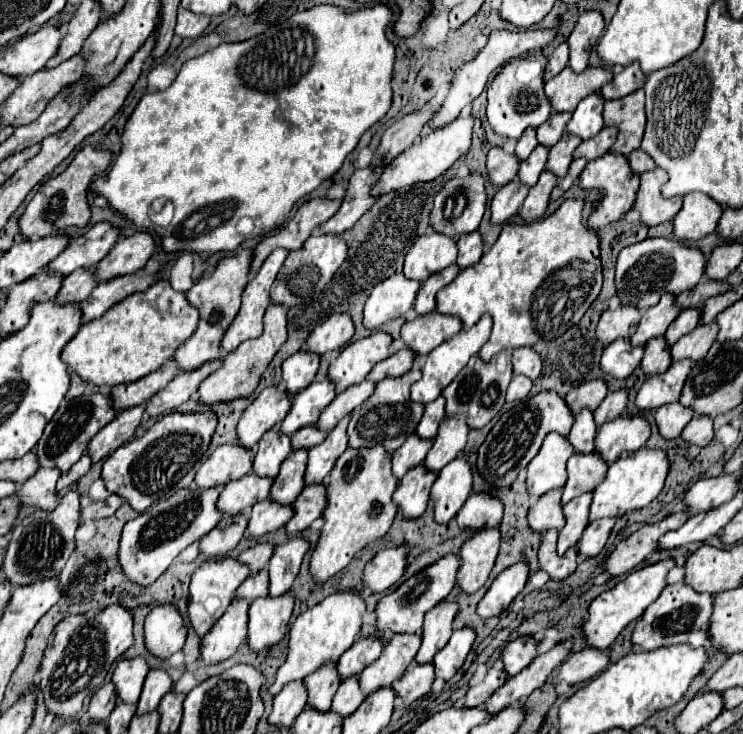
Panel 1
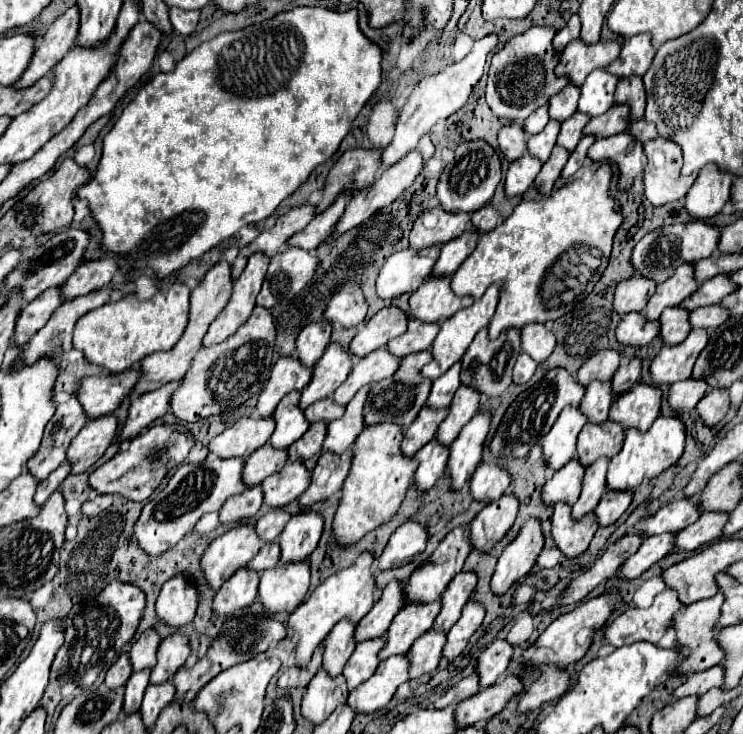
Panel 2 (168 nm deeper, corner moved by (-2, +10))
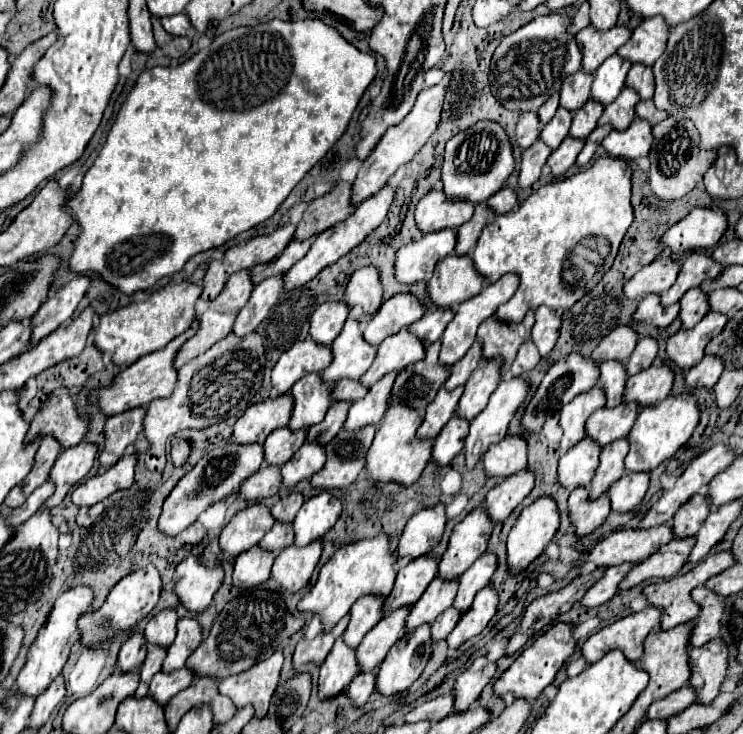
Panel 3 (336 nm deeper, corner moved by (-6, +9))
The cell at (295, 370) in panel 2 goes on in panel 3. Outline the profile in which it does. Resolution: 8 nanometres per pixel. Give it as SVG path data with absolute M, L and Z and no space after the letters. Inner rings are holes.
M312 340L296 342L290 350L286 350L272 370L272 392L276 396L286 394L302 376L314 372L322 374L332 360L330 346L316 346Z

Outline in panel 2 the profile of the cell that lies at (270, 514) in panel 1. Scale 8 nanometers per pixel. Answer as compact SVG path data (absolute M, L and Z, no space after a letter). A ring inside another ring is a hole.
M300 461L286 463L278 473L262 483L264 503L272 509L288 505L304 493L304 489L310 485L310 477L312 473Z

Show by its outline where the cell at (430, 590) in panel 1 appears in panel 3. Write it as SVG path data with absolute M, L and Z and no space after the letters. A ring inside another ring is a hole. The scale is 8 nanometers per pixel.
M484 506L472 510L460 524L454 526L446 552L438 562L438 578L456 580L486 552L492 522L484 514Z

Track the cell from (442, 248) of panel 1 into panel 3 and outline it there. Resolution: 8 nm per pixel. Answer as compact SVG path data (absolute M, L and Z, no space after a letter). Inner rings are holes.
M440 188L428 192L416 208L416 226L422 234L440 232L446 228L458 228L474 214L470 202L448 202Z

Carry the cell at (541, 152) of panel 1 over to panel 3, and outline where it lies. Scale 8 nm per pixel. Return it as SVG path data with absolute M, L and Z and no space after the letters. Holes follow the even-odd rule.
M558 108L556 116L542 128L540 140L542 140L550 150L556 150L556 148L560 146L560 142L568 136L570 124L572 124L572 112L564 110L564 108Z

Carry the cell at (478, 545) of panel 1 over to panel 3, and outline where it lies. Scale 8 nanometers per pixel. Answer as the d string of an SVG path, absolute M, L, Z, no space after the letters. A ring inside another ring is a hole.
M522 470L520 474L514 474L512 478L506 478L504 482L496 484L488 494L486 494L486 512L494 524L504 522L512 510L522 504L522 500L530 494L534 486L532 474Z

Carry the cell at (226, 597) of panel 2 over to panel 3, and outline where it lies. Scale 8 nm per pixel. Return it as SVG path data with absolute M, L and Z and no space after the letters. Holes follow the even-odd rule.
M254 546L252 550L246 550L234 562L232 586L246 590L266 582L270 578L272 562L274 562L274 554L264 554L264 550L260 550L258 546Z

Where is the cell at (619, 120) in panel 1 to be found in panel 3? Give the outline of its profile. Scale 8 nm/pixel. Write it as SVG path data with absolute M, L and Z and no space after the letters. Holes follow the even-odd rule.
M632 66L626 76L626 86L640 94L640 100L650 100L654 96L654 76L650 66Z

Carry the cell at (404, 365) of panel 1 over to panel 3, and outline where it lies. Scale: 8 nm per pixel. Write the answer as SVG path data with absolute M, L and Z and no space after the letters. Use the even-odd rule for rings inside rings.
M436 310L436 312L426 312L418 322L414 322L408 330L422 340L424 344L432 344L440 338L448 322L454 318L452 310Z

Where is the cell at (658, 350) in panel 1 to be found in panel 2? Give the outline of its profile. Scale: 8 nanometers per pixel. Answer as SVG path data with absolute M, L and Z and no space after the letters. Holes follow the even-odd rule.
M674 307L674 309L664 309L664 313L660 315L660 335L662 335L662 341L664 345L678 345L682 343L688 333L690 333L690 325L688 325L688 309L680 309L680 307Z

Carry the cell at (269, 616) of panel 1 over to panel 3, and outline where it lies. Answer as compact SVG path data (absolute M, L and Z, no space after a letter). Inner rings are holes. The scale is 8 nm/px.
M316 540L312 546L288 546L288 550L282 550L272 566L272 578L280 584L280 588L288 592L298 592L310 584L310 578L316 570L318 558L320 558L322 546L320 540Z

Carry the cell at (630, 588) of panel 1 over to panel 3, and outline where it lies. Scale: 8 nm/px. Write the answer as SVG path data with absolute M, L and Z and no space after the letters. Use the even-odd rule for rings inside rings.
M552 624L548 632L540 634L514 662L512 666L496 680L494 684L494 692L498 696L504 696L506 692L512 692L516 698L528 698L534 700L538 698L538 694L550 686L558 674L558 670L568 662L568 658L576 652L576 640L574 640L574 630L576 624Z

